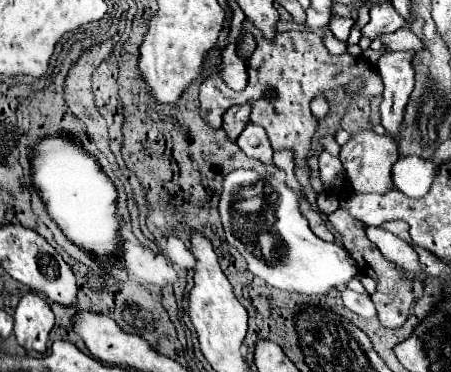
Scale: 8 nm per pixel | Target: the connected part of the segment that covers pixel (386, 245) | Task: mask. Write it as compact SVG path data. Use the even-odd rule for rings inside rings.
M363 225L367 237L379 247L379 251L385 255L385 259L397 263L397 267L401 267L407 275L413 277L413 281L417 281L417 277L421 275L419 263L417 263L417 253L413 251L411 245L407 245L405 241L401 241L399 237L395 237L393 233L387 233L379 227L371 227L371 225Z

